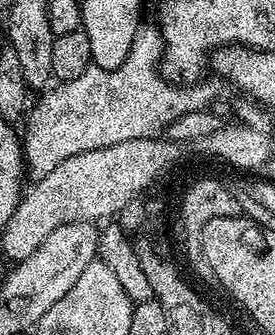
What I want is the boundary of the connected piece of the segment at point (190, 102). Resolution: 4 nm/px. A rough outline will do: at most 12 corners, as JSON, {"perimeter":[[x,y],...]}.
{"perimeter":[[161,27],[128,58],[36,100],[24,153],[37,178],[88,150],[157,137],[209,109],[218,78],[171,84]]}

